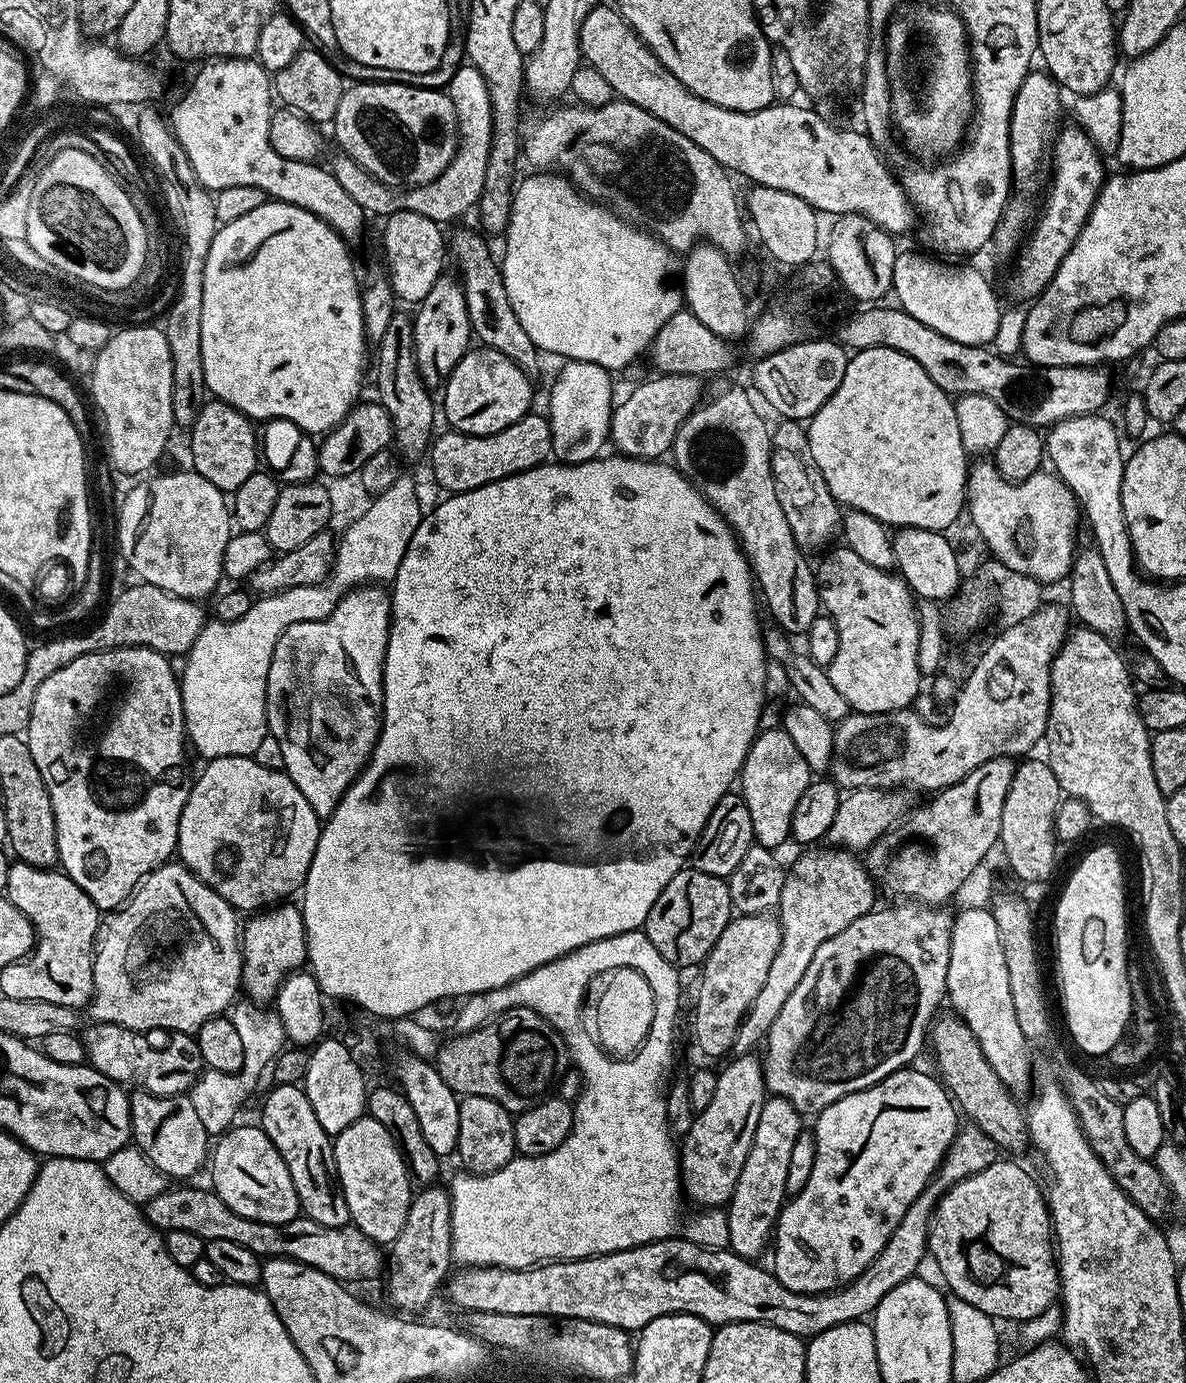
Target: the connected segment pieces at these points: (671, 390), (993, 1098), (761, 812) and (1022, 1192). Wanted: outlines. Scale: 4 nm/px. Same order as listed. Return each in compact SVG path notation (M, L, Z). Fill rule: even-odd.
M690 374L653 375L653 380L644 380L624 401L612 409L610 444L619 455L635 456L638 460L664 458L673 451L679 428L705 399L705 381Z
M955 1014L947 1015L941 1015L933 1023L930 1029L930 1048L932 1044L932 1052L936 1055L937 1070L935 1069L935 1071L944 1087L948 1089L949 1096L952 1097L957 1109L963 1115L965 1112L972 1119L969 1121L975 1127L981 1128L996 1143L997 1149L1004 1151L1005 1148L1008 1151L1005 1153L1008 1154L1029 1151L1030 1141L1026 1131L1026 1116L1022 1108L1016 1105L1017 1097L1009 1092L1008 1087L998 1078L998 1074L994 1074L990 1062L986 1062L986 1058L982 1054L982 1046L978 1046L978 1038L974 1038L974 1034L970 1034L970 1026L966 1026L966 1022Z
M783 727L766 729L757 735L738 777L738 788L746 802L746 810L750 810L752 834L757 845L776 850L779 844L789 842L795 807L813 780L814 774L808 769L806 758L798 754L798 746L794 746Z
M997 1158L993 1160L990 1166L986 1166L986 1170L978 1170L978 1174L974 1174L970 1178L966 1178L962 1182L958 1182L953 1188L949 1188L943 1196L936 1202L936 1209L932 1211L928 1222L928 1251L931 1259L936 1259L936 1264L940 1267L940 1272L944 1275L944 1280L948 1283L947 1291L953 1297L962 1302L970 1302L970 1306L978 1306L978 1310L982 1310L982 1314L991 1316L997 1321L1016 1320L1023 1322L1026 1320L1037 1318L1051 1304L1057 1303L1058 1293L1060 1290L1060 1270L1056 1266L1056 1254L1054 1251L1054 1237L1052 1235L1052 1215L1048 1212L1048 1202L1046 1192L1043 1187L1036 1185L1036 1180L1023 1168L1020 1164L1015 1164L1015 1159Z

